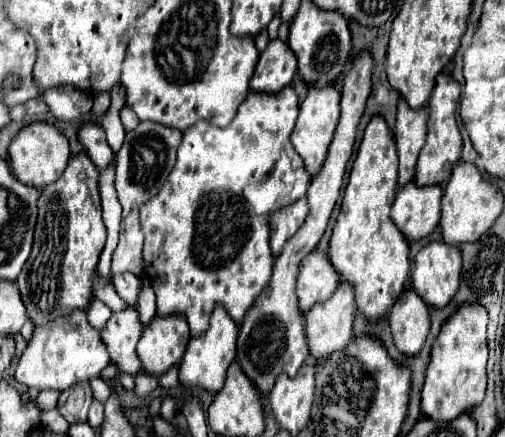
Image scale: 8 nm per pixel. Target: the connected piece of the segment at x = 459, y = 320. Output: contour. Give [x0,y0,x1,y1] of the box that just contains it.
[422,304,488,420]

